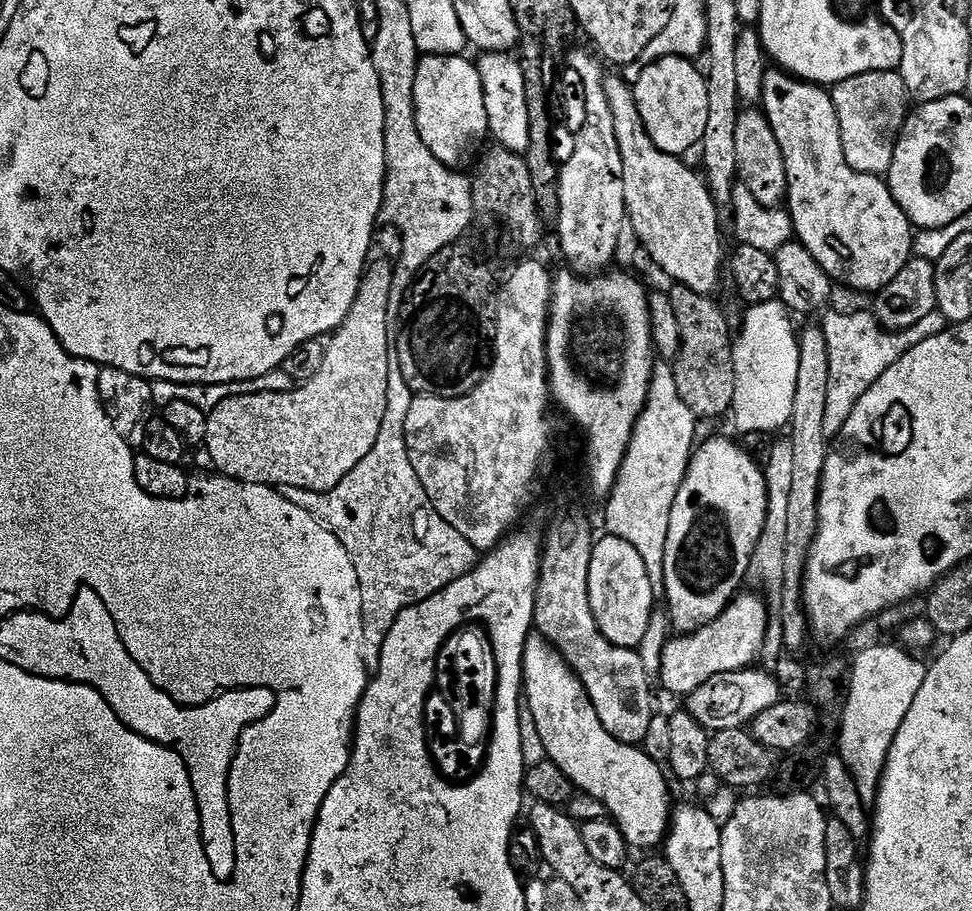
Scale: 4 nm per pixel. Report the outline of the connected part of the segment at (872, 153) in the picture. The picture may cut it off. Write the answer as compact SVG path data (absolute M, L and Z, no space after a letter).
M899 71L862 72L847 76L831 89L834 110L838 114L840 141L844 157L856 172L883 177L892 164L895 143L909 115L910 93Z

